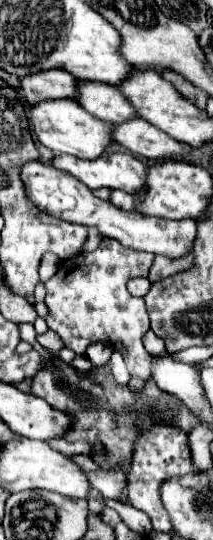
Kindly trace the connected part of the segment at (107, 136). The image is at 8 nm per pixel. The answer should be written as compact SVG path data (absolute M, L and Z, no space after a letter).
M47 100L31 108L31 124L39 142L55 154L71 154L83 160L97 160L115 142L111 124L87 114L75 100Z

